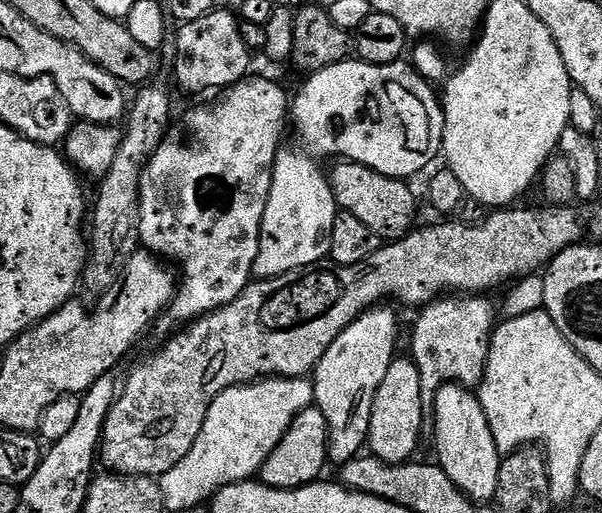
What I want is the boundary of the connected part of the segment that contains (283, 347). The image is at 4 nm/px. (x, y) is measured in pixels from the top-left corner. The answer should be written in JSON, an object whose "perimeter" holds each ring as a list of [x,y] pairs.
{"perimeter":[[[502,207],[491,215],[487,221],[482,221],[479,225],[461,225],[456,219],[446,219],[443,225],[430,225],[427,229],[419,228],[417,231],[411,231],[405,237],[383,244],[382,248],[376,251],[376,255],[372,255],[364,263],[359,265],[335,265],[333,263],[319,263],[317,265],[309,265],[303,269],[293,269],[279,277],[263,277],[255,280],[247,285],[245,291],[237,297],[232,303],[228,303],[224,307],[220,307],[216,311],[206,314],[204,317],[198,318],[196,321],[189,322],[163,349],[155,351],[151,357],[146,357],[134,370],[130,373],[130,378],[126,381],[126,386],[121,386],[120,392],[115,396],[114,406],[110,409],[110,414],[106,420],[106,426],[102,428],[102,440],[100,442],[100,465],[103,470],[109,471],[114,475],[123,477],[152,477],[159,478],[164,476],[168,471],[172,471],[172,467],[176,467],[176,463],[180,463],[180,459],[184,459],[184,455],[188,455],[188,451],[192,451],[192,443],[196,443],[196,435],[200,435],[200,427],[204,427],[204,419],[208,419],[208,407],[212,407],[212,403],[224,391],[228,391],[237,385],[249,385],[252,381],[261,381],[268,377],[306,377],[313,374],[314,368],[320,363],[320,359],[324,355],[324,351],[328,351],[328,347],[332,347],[332,343],[336,339],[336,335],[340,335],[340,331],[344,331],[344,327],[348,327],[354,322],[357,317],[362,316],[367,309],[377,306],[379,303],[386,303],[389,297],[395,297],[402,305],[418,305],[417,307],[425,307],[431,301],[439,300],[446,295],[486,295],[497,287],[501,281],[510,281],[509,283],[517,282],[523,277],[529,277],[537,274],[539,271],[545,270],[546,266],[553,261],[554,256],[562,253],[565,249],[571,249],[574,245],[583,244],[586,233],[586,221],[577,213],[574,207],[543,207],[544,209],[518,209],[519,207]]]}

